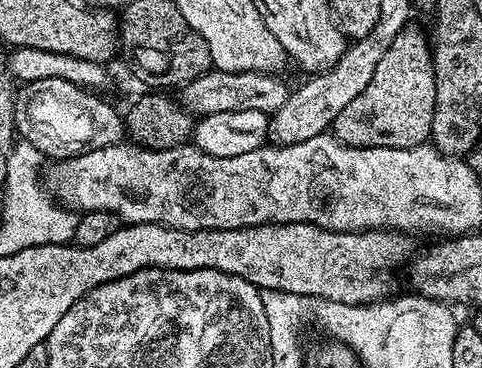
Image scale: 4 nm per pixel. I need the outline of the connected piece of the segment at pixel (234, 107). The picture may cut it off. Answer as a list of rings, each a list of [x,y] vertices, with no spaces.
[[[212,68],[208,74],[202,74],[191,82],[183,83],[181,105],[192,116],[217,112],[265,112],[270,116],[281,109],[289,97],[289,89],[287,90],[281,79],[282,77],[273,74],[263,74],[260,70],[225,72]]]

